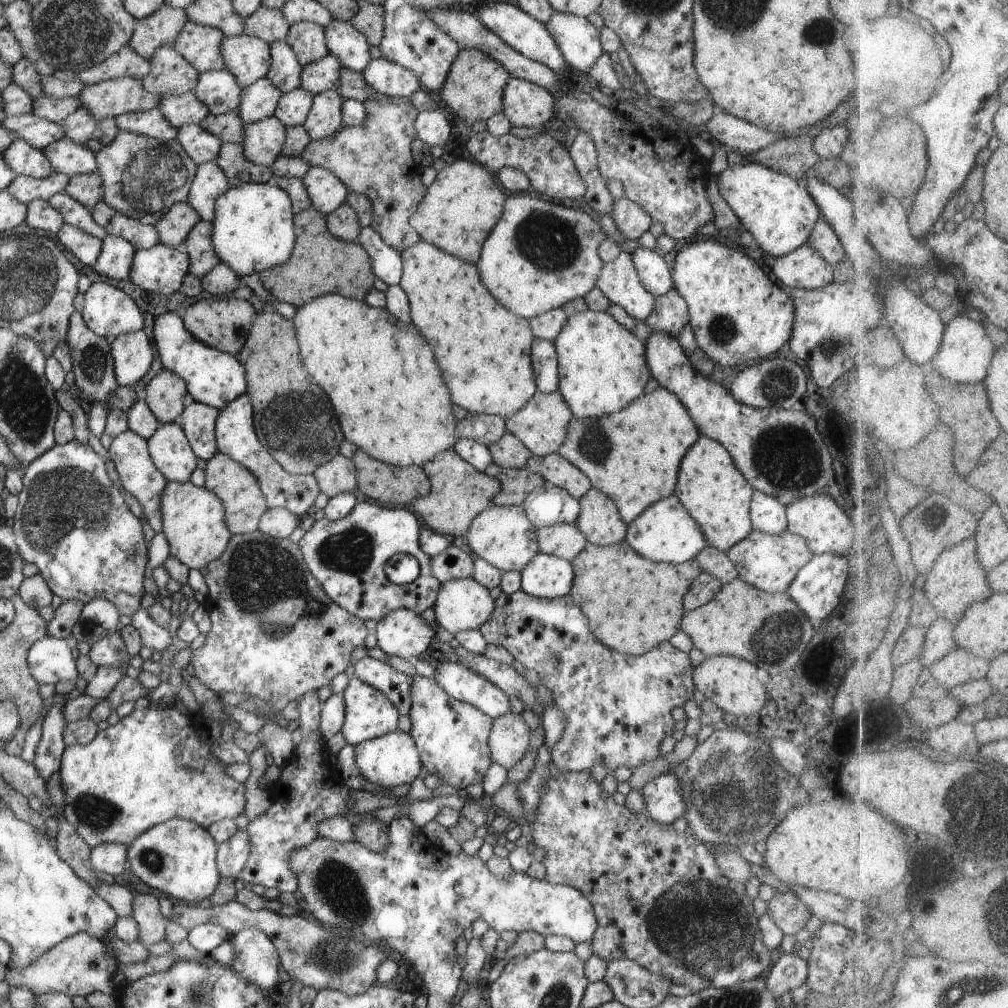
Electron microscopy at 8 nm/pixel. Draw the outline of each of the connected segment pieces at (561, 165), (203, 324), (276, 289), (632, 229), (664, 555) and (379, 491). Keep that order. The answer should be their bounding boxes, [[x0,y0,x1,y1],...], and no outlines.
[[467,131,587,201],[181,295,256,356],[261,206,377,309],[611,196,653,241],[625,494,707,564],[351,449,431,508]]

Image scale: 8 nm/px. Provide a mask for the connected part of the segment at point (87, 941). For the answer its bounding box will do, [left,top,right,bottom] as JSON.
[5,932,120,996]

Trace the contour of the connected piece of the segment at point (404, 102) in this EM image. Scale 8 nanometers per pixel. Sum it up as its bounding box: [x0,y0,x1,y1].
[299,91,427,253]

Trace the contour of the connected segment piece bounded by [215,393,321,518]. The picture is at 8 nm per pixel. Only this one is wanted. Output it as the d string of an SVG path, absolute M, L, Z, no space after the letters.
M244 393L219 410L215 422L215 441L218 452L239 462L257 479L261 492L270 509L284 507L290 509L299 518L314 504L321 492L314 475L293 475L282 468L271 452L260 442L253 425L254 409L250 397Z

